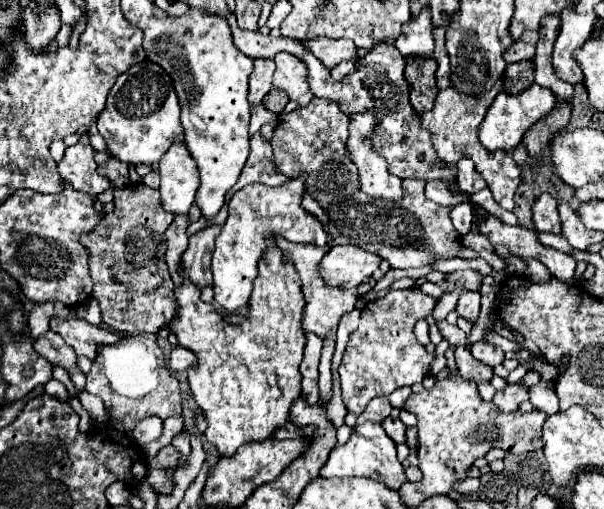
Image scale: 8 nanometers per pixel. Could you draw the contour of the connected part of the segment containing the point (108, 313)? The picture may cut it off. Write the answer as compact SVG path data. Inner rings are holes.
M139 182L139 184L129 184L129 186L123 186L123 188L115 188L115 208L113 208L113 212L105 214L103 220L91 232L79 236L79 242L89 252L89 274L93 278L93 292L91 292L91 296L97 298L97 302L101 306L103 324L109 326L111 330L115 330L115 332L127 332L127 334L141 334L141 332L145 332L145 334L157 334L173 318L173 314L175 314L175 302L171 300L171 296L173 296L173 280L169 276L169 268L167 268L167 262L165 262L165 252L167 252L165 230L169 228L171 222L173 222L173 214L169 214L169 212L163 210L161 198L159 198L159 190L153 190L153 188L145 186L143 182Z

